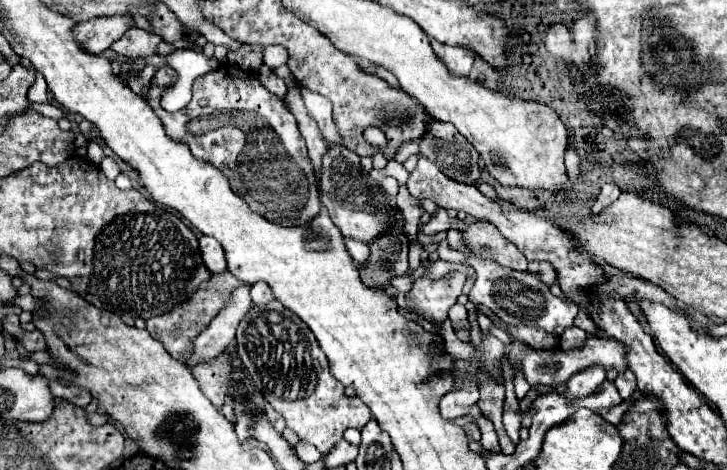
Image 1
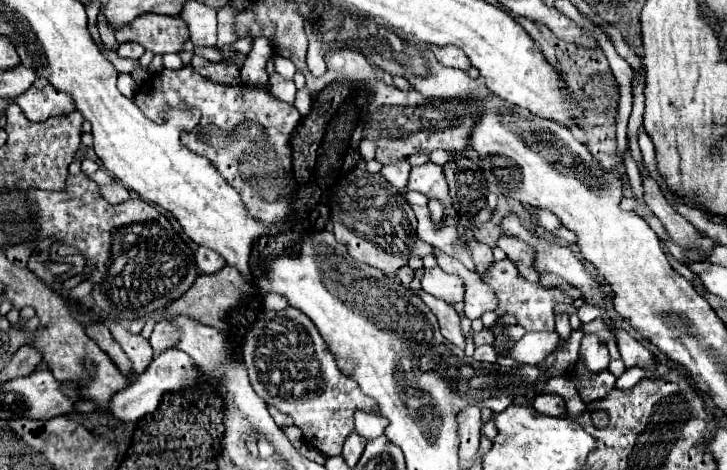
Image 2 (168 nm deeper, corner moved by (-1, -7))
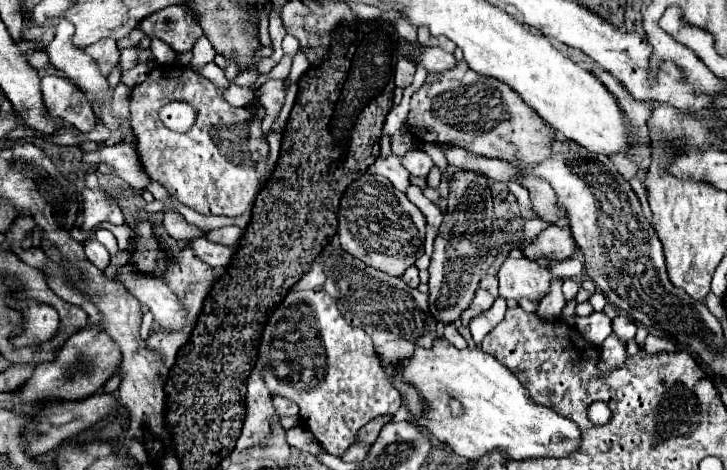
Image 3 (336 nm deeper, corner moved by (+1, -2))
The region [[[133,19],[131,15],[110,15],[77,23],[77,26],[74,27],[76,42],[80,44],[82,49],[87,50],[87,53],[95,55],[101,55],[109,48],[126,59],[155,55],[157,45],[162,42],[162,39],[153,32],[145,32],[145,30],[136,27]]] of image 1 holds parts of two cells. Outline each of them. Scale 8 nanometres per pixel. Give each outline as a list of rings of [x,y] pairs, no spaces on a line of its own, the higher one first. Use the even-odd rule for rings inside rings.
[[[110,15],[77,23],[74,27],[76,42],[87,53],[101,55],[127,30],[136,27],[133,19],[131,15]]]
[[[134,27],[127,30],[119,40],[116,40],[112,44],[111,50],[123,55],[126,59],[145,58],[155,55],[157,45],[160,42],[162,42],[162,39],[159,35]]]

